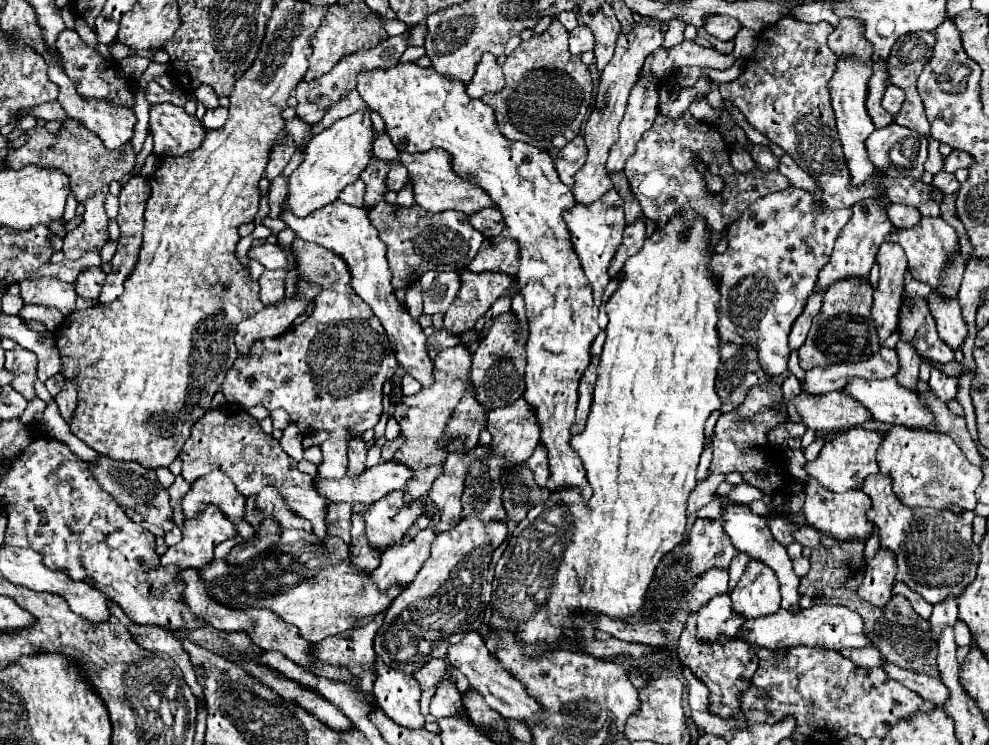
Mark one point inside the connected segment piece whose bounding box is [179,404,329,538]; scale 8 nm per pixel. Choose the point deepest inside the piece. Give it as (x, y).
(228, 439)

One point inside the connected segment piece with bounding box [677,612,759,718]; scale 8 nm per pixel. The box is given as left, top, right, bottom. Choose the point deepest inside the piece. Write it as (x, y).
(727, 666)

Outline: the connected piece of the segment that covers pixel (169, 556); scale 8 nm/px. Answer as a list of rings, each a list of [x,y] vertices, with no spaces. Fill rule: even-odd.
[[[205,506],[195,518],[183,522],[183,538],[179,544],[169,546],[161,556],[163,566],[177,568],[203,568],[213,560],[213,548],[231,538],[235,526],[217,506]]]

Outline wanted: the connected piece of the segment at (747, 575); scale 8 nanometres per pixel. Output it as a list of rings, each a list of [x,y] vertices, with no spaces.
[[[749,560],[741,580],[731,590],[733,610],[749,618],[775,614],[779,610],[779,580],[773,570],[767,570],[763,562]]]

